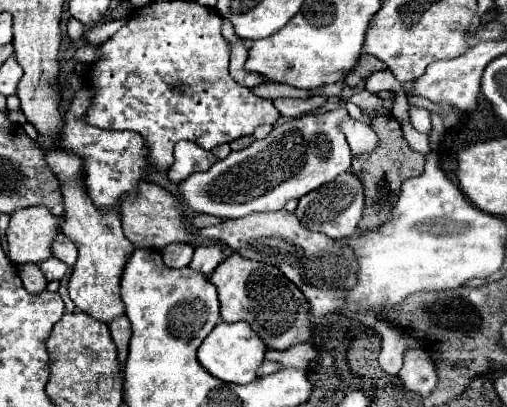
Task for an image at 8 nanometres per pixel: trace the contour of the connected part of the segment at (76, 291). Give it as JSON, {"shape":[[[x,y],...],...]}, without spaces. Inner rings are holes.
{"shape":[[[48,141],[40,143],[46,149],[46,159],[56,177],[62,183],[62,195],[66,205],[66,221],[62,225],[62,233],[70,237],[78,247],[78,261],[74,265],[68,291],[78,311],[92,315],[98,321],[110,323],[124,313],[122,299],[118,295],[120,289],[120,275],[124,271],[124,263],[132,253],[132,243],[124,237],[120,215],[116,211],[96,211],[88,195],[84,195],[84,181],[80,171],[80,159],[72,159],[72,155],[64,155],[64,151],[50,151],[52,147],[46,145]]]}

